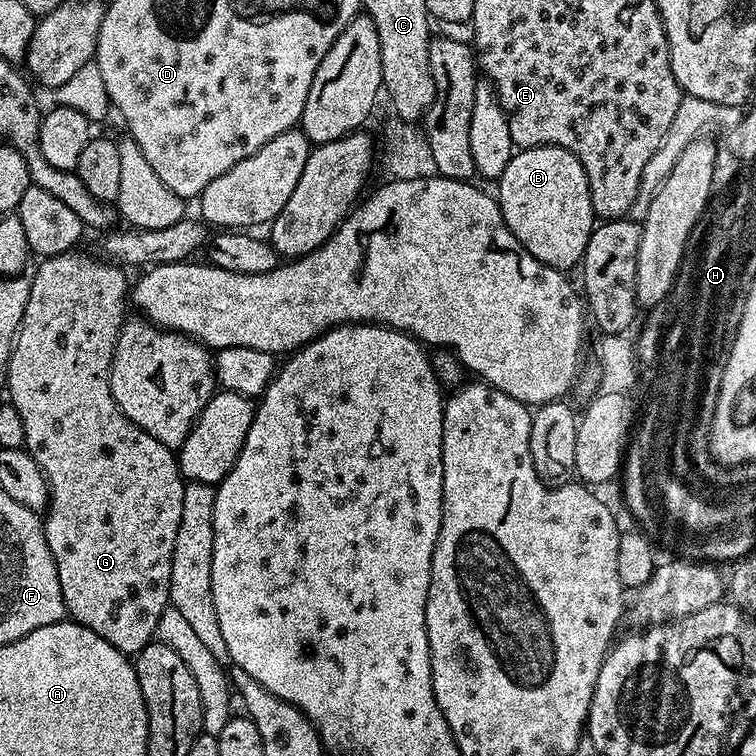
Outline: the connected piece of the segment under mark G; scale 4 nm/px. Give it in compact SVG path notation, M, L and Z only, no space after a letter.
M73 250L41 259L35 265L30 298L26 301L26 314L22 314L22 326L16 335L16 349L10 354L6 381L9 396L7 399L21 415L22 426L25 428L23 447L32 455L34 462L38 462L48 483L48 507L42 520L44 537L56 563L58 582L62 586L62 598L67 615L75 623L86 626L94 630L94 634L106 638L106 642L110 642L110 646L114 646L118 651L135 654L147 644L153 643L159 616L164 608L169 606L171 555L174 554L175 539L182 519L182 496L186 481L180 475L177 453L162 442L158 442L150 434L146 434L130 418L126 418L126 414L112 397L110 390L112 355L116 349L120 328L126 319L124 300L126 304L130 296L130 280L124 277L125 269L121 265L111 263L104 258L99 259L83 256L80 250Z

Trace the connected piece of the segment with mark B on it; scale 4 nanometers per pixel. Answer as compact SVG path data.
M546 144L542 148L526 148L517 151L506 166L506 170L498 181L498 203L504 215L504 225L522 242L538 262L551 268L557 268L562 273L567 273L581 263L584 251L590 242L590 234L598 223L596 211L592 209L590 186L586 178L586 170L582 170L582 162L570 150L556 148L553 144Z

